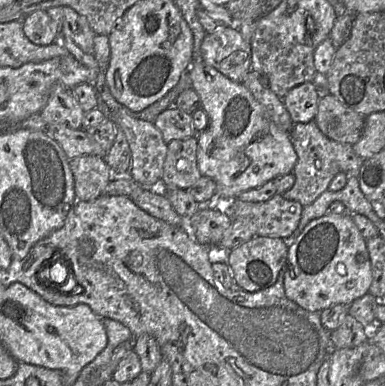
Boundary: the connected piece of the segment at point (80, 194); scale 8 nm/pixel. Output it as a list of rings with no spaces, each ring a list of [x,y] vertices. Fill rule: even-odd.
[[[81,155],[70,159],[77,200],[90,201],[101,195],[113,177],[111,168],[99,155]]]

